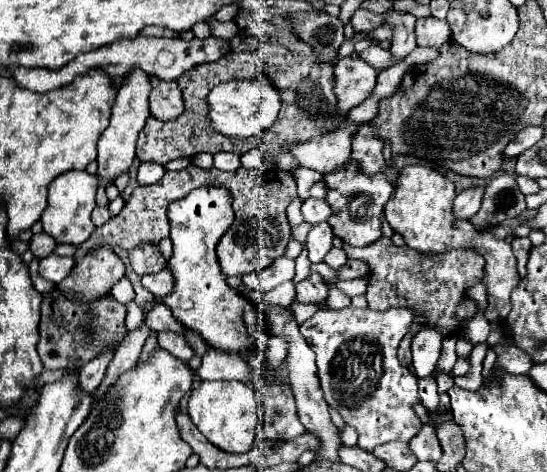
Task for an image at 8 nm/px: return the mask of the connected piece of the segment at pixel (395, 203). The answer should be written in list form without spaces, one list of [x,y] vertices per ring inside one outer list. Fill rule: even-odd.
[[[405,166],[399,172],[395,192],[385,204],[385,220],[391,224],[395,232],[399,232],[407,246],[417,252],[445,252],[451,248],[473,248],[485,256],[485,284],[489,292],[489,308],[485,312],[489,322],[505,320],[511,312],[511,290],[519,284],[517,262],[511,246],[505,240],[497,240],[491,231],[477,230],[469,221],[453,218],[453,200],[455,186],[443,174],[425,168],[425,166]]]

